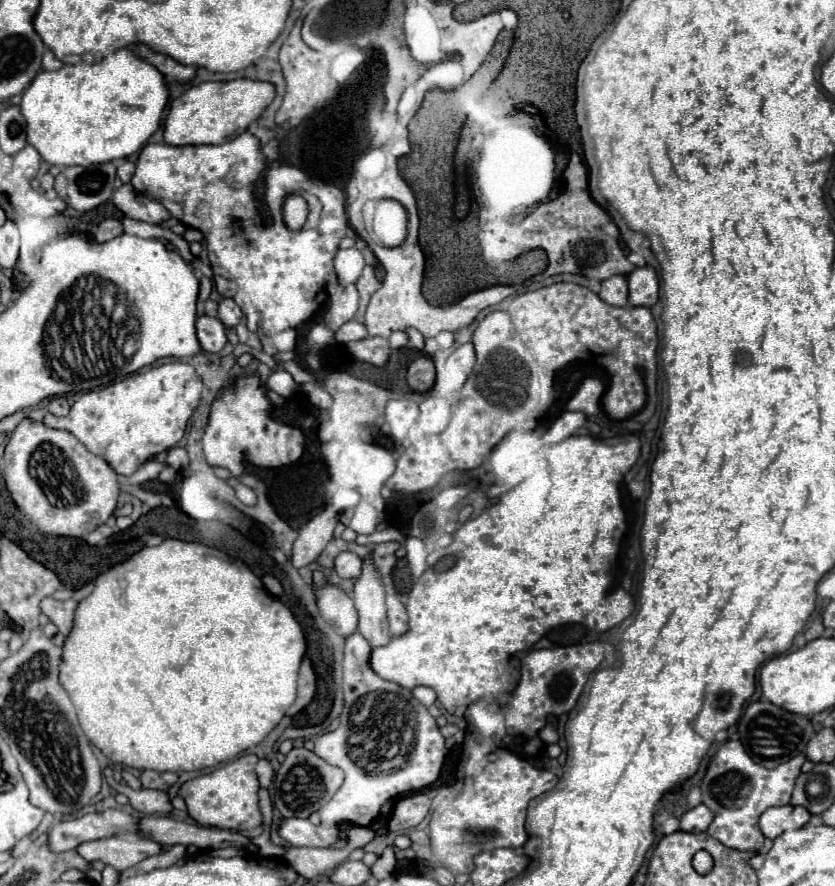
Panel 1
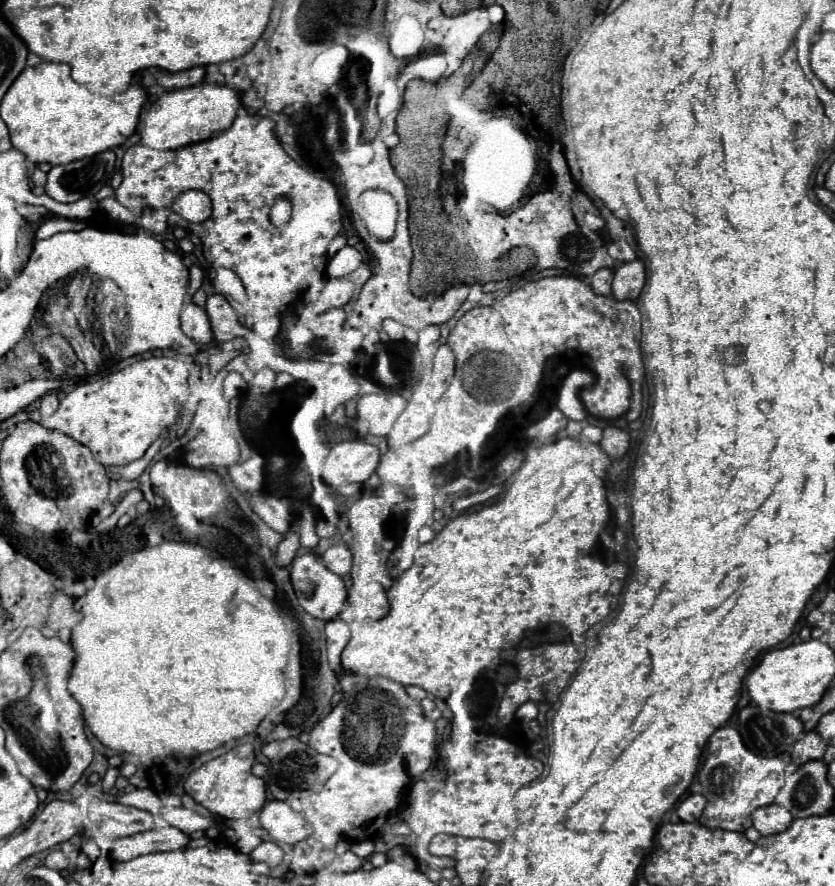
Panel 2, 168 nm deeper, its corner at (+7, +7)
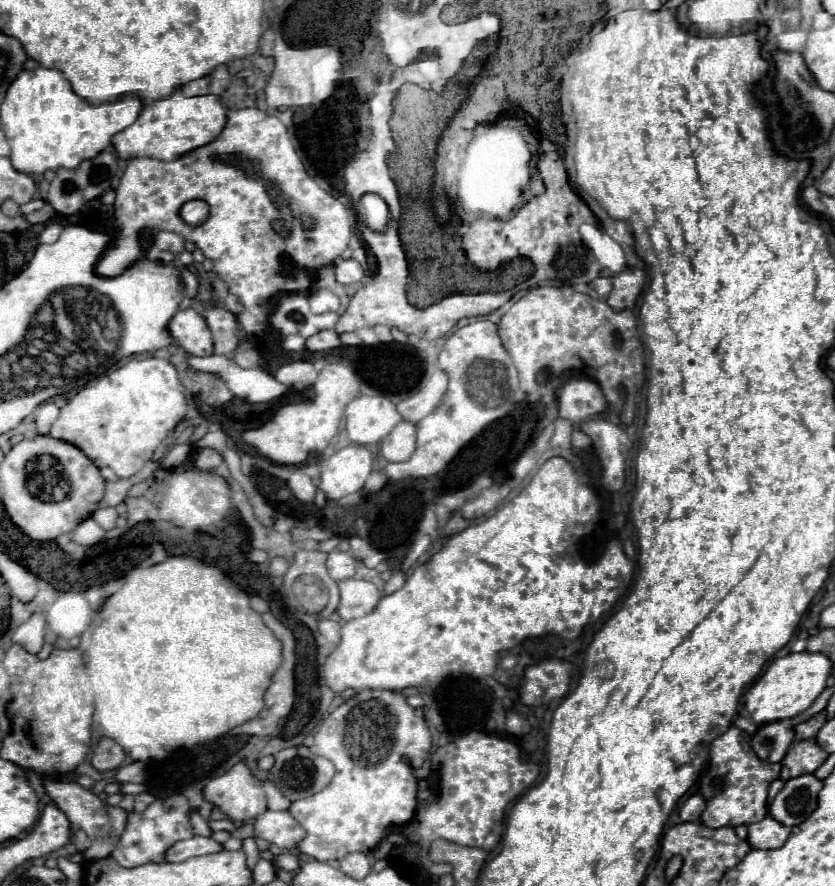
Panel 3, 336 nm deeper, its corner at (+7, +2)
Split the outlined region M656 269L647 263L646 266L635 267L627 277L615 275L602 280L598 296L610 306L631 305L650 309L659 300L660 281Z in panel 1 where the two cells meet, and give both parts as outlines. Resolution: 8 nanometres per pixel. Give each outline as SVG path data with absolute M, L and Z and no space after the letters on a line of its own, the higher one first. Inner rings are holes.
M651 263L643 267L635 267L627 275L629 286L628 305L651 308L659 300L660 281L655 266Z
M621 275L611 276L607 280L600 281L601 290L598 296L610 306L628 306L629 286L626 277Z

